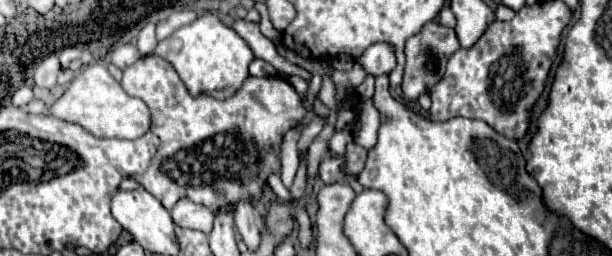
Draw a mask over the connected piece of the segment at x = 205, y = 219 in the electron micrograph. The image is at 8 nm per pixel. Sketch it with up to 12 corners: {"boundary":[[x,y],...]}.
{"boundary":[[190,199],[170,213],[178,227],[212,231],[214,213]]}

